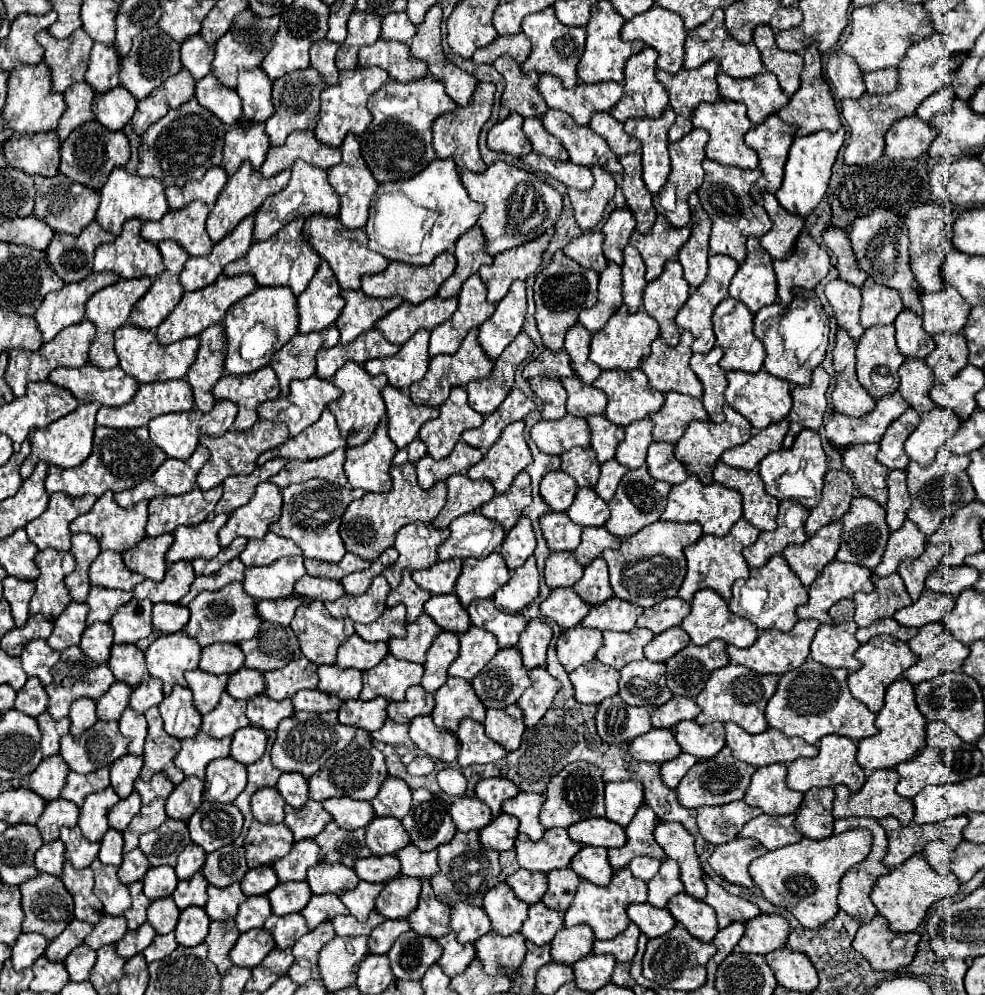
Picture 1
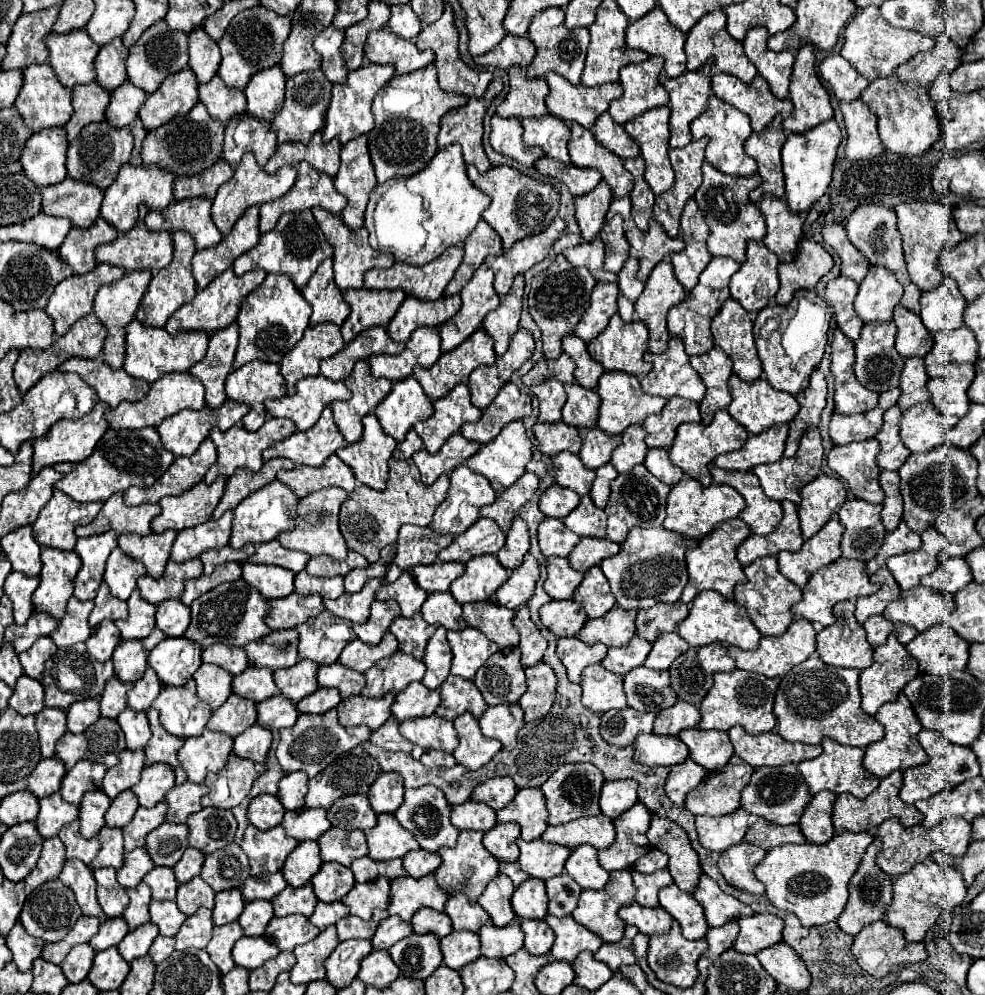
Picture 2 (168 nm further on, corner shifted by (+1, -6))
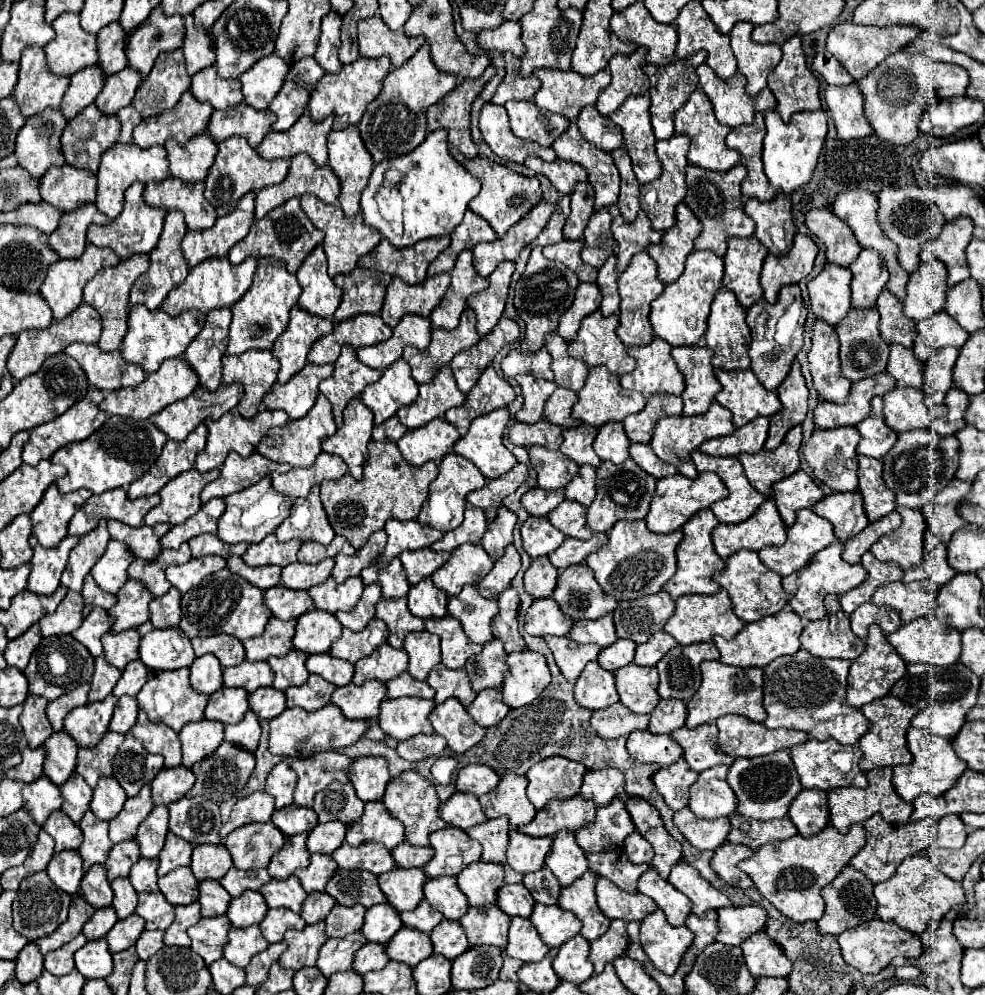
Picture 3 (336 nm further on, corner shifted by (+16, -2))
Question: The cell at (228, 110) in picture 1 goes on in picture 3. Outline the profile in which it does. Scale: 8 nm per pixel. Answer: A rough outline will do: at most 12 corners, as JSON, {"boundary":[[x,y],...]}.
{"boundary":[[214,65],[192,77],[196,99],[228,109],[244,99],[240,81]]}

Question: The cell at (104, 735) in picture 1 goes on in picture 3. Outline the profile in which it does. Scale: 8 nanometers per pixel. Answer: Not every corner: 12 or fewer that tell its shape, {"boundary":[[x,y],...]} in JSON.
{"boundary":[[118,697],[86,703],[66,715],[64,731],[94,747],[108,731]]}

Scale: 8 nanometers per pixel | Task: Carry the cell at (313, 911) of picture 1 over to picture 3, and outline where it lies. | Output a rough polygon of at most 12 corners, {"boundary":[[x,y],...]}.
{"boundary":[[310,893],[302,903],[308,925],[326,919],[336,901],[328,893]]}

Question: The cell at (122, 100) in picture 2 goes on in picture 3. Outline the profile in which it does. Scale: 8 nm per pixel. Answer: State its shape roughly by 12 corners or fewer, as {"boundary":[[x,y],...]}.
{"boundary":[[126,67],[106,79],[96,107],[106,115],[132,103],[138,71]]}

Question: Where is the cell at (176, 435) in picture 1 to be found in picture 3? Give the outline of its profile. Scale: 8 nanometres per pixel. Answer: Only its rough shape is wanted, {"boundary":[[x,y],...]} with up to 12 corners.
{"boundary":[[196,387],[156,415],[168,439],[186,439],[204,419],[220,419],[244,391]]}

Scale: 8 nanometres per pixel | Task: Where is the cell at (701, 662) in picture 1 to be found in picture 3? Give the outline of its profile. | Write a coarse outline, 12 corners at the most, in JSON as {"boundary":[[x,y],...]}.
{"boundary":[[712,641],[676,645],[658,661],[658,695],[688,701]]}

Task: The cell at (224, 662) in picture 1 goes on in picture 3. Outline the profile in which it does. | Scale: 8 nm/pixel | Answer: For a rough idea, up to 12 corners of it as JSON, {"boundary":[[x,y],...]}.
{"boundary":[[232,635],[194,637],[196,657],[212,653],[224,667],[244,661],[244,647]]}

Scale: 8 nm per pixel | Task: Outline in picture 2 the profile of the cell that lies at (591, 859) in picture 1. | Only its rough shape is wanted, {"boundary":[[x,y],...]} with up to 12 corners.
{"boundary":[[591,845],[573,849],[565,871],[583,889],[603,889],[609,873]]}

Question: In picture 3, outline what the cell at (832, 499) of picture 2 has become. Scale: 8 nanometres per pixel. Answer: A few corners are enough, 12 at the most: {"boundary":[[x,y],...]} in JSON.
{"boundary":[[802,469],[772,485],[786,527],[822,489]]}

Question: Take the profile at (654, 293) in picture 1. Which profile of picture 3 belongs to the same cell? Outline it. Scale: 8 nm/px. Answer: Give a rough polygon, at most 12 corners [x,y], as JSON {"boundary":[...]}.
{"boundary":[[636,253],[618,277],[618,337],[654,339],[650,303],[664,289],[654,259]]}

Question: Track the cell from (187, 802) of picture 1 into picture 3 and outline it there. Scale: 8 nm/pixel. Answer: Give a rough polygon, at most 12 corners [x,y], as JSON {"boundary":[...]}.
{"boundary":[[184,765],[164,767],[152,781],[154,805],[170,805],[194,785]]}

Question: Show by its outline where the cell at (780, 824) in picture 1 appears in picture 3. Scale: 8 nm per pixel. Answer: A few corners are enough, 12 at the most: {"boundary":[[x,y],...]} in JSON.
{"boundary":[[730,817],[728,841],[754,851],[790,839],[798,829],[788,817],[754,821]]}

